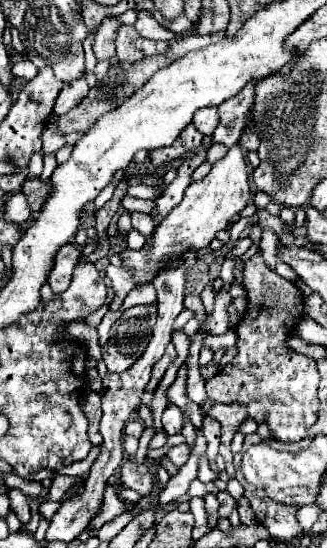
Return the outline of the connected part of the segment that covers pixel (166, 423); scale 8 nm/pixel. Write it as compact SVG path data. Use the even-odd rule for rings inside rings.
M167 406L163 412L163 428L167 434L179 434L183 430L183 416L177 406Z

